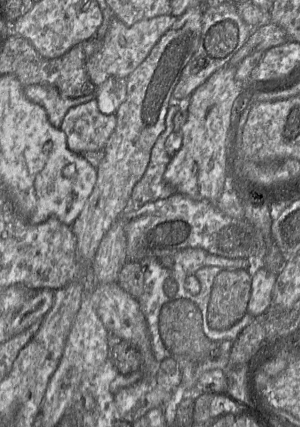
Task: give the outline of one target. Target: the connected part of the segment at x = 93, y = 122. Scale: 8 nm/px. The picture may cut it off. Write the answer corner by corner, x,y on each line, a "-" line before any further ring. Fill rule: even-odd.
96,99
70,108
60,126
66,134
67,146
77,154
85,151
104,149
109,137
116,128
115,114
103,114
99,111

